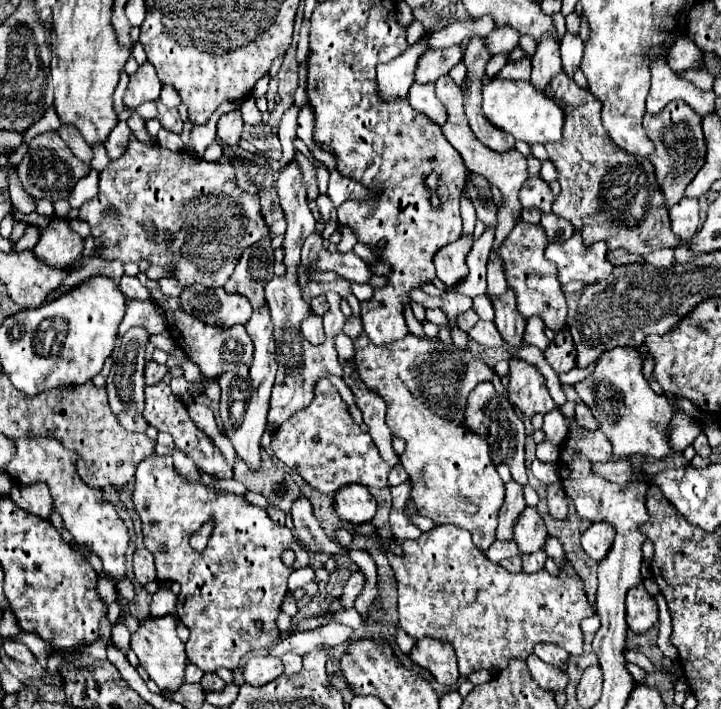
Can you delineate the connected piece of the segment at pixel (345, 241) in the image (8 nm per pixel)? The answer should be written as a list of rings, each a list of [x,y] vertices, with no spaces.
[[[347,226],[341,228],[341,234],[343,234],[343,238],[341,238],[337,250],[339,250],[339,252],[347,252],[347,250],[351,250],[351,248],[357,244],[357,240],[355,240],[357,236],[351,234],[351,230],[347,230]]]

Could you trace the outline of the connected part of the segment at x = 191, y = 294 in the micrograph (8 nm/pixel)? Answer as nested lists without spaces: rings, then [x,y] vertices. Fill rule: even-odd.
[[[193,284],[193,286],[185,288],[185,292],[179,298],[181,298],[185,312],[191,312],[205,324],[229,328],[233,324],[247,324],[247,320],[251,318],[251,302],[241,294],[229,294],[223,288],[201,288],[199,284]]]

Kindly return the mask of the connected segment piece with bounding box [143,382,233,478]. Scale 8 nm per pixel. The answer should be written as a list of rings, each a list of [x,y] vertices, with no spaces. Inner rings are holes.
[[[159,382],[155,386],[145,386],[145,410],[143,416],[149,426],[157,428],[159,432],[169,432],[175,440],[175,446],[181,448],[185,454],[189,454],[199,470],[205,470],[207,474],[217,474],[219,478],[233,478],[233,468],[221,454],[221,450],[213,444],[211,436],[207,436],[197,424],[191,420],[185,404],[177,400],[171,392],[171,388],[165,382]]]

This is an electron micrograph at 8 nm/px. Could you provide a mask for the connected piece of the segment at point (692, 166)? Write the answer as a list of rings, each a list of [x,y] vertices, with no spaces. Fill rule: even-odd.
[[[683,100],[669,102],[659,114],[645,114],[643,120],[647,136],[655,142],[655,152],[651,154],[651,164],[655,166],[655,178],[661,186],[661,192],[665,196],[667,210],[673,208],[685,194],[687,184],[691,182],[691,176],[699,172],[705,160],[705,138],[701,130],[701,118],[697,112]]]

